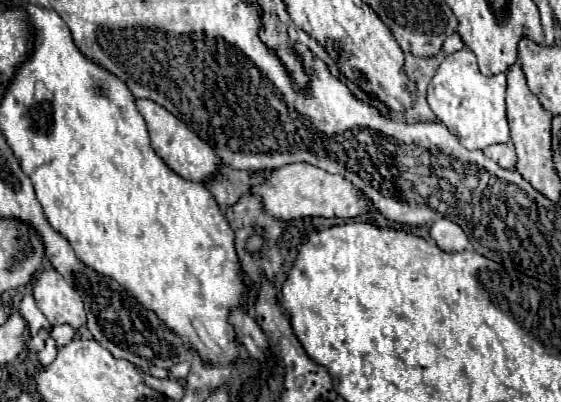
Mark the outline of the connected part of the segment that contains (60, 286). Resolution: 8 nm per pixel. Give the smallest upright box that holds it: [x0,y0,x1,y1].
[34,268,86,328]

